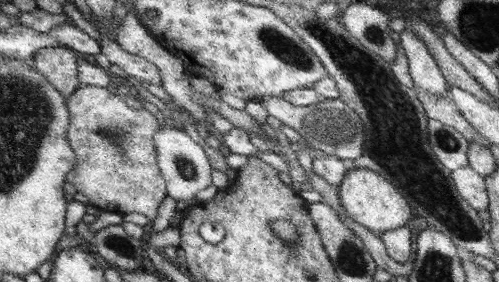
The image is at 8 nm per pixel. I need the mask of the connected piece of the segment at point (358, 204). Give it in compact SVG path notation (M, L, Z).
M349 166L342 183L336 189L340 204L342 204L342 208L344 208L348 217L376 234L380 235L406 226L406 223L412 217L411 205L406 203L408 199L397 190L397 186L393 182L374 170Z

